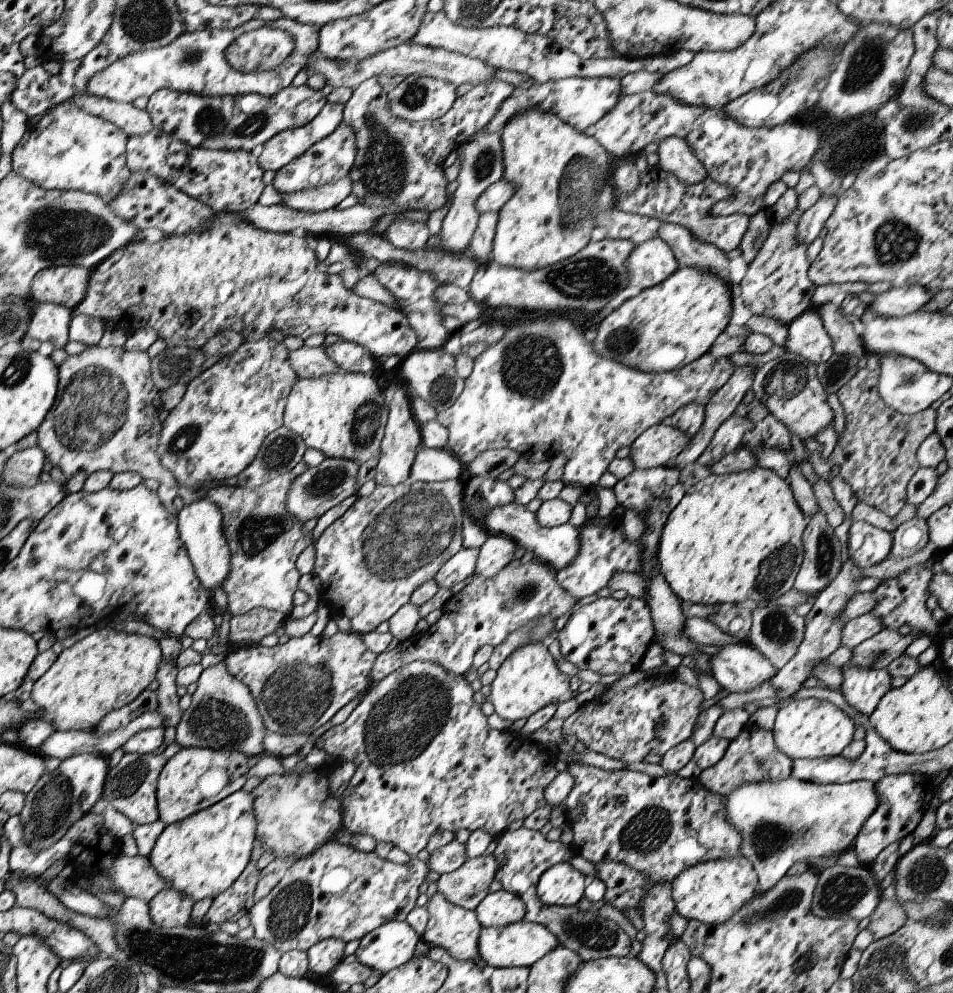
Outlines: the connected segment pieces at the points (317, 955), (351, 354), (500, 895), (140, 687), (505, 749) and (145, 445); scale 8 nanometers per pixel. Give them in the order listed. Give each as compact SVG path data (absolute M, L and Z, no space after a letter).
M328 938L318 942L307 951L308 971L320 976L329 974L344 960L343 953L346 943L340 938Z
M340 340L325 347L325 354L339 368L348 373L371 374L374 368L371 353L358 344Z
M504 888L486 895L474 912L482 927L504 927L522 921L527 911L519 896Z
M97 629L64 650L51 668L34 684L31 698L40 707L39 716L54 712L53 726L59 731L91 731L111 711L133 702L155 680L162 662L159 640Z
M415 661L402 666L398 671L388 674L383 680L372 682L366 690L361 702L354 708L348 719L340 725L326 730L322 736L315 741L314 747L326 751L330 762L342 763L352 762L356 765L356 773L347 782L339 793L341 798L341 814L343 815L343 828L348 832L373 836L376 843L391 843L400 848L410 858L418 857L421 851L427 847L429 840L434 834L444 832L444 830L456 833L457 831L473 831L483 829L498 838L506 832L510 824L515 821L526 819L534 810L543 807L545 802L544 790L550 782L559 774L556 770L558 758L557 749L549 745L540 745L532 742L520 732L511 730L499 732L498 729L490 726L488 719L482 713L480 706L474 702L474 691L471 684L463 676L455 675L446 671L440 664L431 661Z
M94 345L81 354L69 355L58 367L58 375L59 384L54 406L36 430L37 446L44 450L45 457L50 459L53 466L62 469L67 480L78 471L87 472L88 475L97 471L111 471L114 474L133 471L140 474L143 480L152 478L160 483L157 496L162 505L177 516L178 511L173 506L173 500L178 496L179 483L173 472L160 463L161 459L157 452L159 433L163 426L159 418L163 405L161 392L152 382L151 357L147 352Z

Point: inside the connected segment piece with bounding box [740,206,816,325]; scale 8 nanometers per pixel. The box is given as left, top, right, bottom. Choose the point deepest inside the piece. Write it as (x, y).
(777, 285)

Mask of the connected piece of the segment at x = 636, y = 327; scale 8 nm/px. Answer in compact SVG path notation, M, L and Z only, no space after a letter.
M678 268L666 281L645 289L601 321L598 336L592 342L600 357L621 361L643 372L667 372L684 367L707 354L729 326L733 310L731 283L706 269Z

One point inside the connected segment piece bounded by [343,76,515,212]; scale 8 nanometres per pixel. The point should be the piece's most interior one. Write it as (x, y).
(398, 161)

